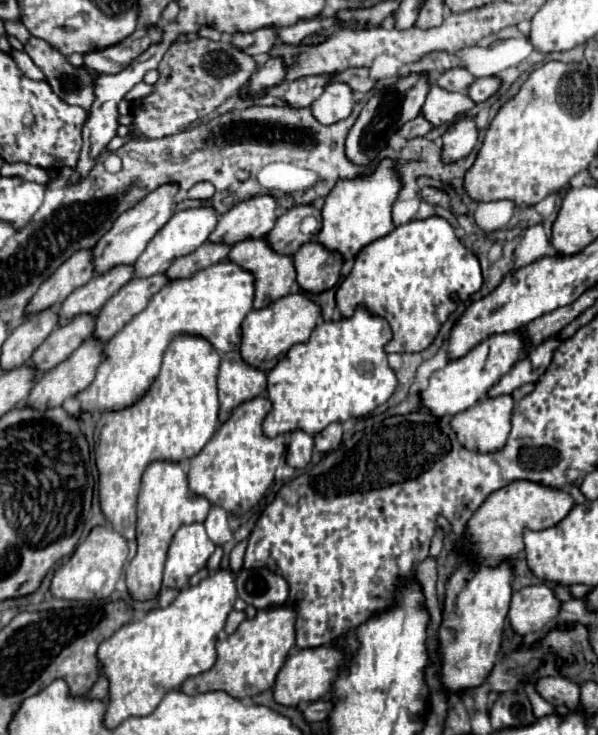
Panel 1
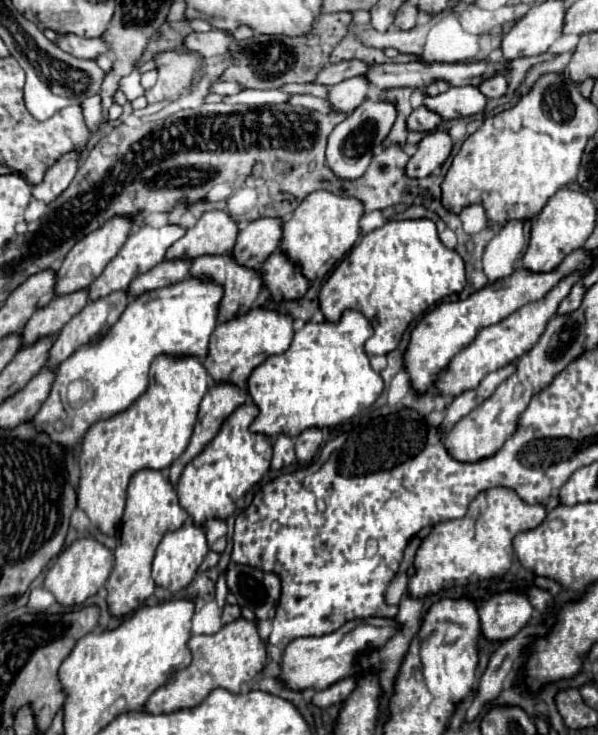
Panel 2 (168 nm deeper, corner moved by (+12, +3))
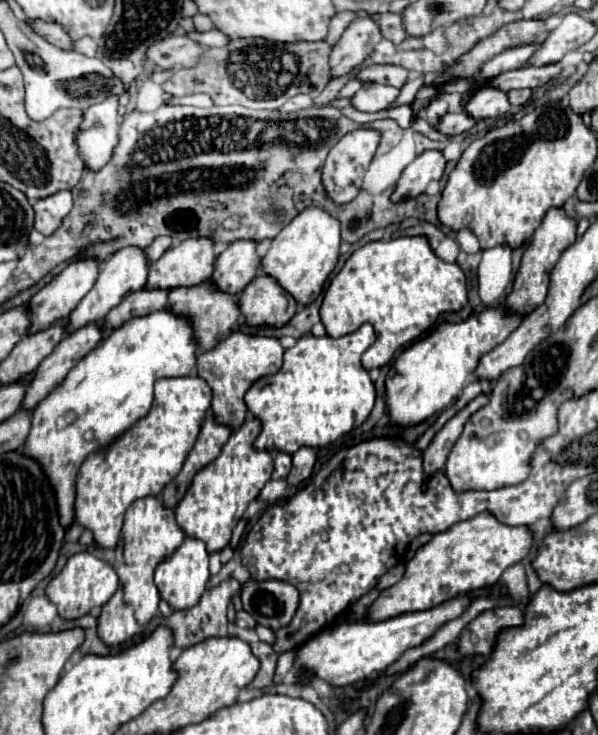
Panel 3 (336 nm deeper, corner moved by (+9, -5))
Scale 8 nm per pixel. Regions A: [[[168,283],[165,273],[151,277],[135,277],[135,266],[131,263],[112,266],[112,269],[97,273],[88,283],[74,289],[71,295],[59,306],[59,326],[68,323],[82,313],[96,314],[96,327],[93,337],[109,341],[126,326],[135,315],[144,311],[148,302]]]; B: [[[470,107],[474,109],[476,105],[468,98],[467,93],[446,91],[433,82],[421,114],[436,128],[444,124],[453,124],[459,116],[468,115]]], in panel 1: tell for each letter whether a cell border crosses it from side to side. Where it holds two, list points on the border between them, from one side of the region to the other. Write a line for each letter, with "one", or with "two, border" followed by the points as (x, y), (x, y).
A: two, border (134, 275), (114, 294), (96, 314)
B: one

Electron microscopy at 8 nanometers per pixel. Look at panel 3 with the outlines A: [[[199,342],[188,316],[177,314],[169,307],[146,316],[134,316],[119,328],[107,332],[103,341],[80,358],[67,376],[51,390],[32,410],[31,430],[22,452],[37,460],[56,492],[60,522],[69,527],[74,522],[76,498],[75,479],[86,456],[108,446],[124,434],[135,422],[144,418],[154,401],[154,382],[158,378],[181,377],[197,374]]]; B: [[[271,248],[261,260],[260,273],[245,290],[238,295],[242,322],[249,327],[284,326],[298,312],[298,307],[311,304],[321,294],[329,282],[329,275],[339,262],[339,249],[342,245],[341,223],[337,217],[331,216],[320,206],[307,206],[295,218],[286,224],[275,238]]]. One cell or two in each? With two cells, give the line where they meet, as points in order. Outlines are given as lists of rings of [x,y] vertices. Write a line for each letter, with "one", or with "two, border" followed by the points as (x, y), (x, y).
A: one
B: two, border (260, 271), (264, 270), (269, 273), (299, 305)

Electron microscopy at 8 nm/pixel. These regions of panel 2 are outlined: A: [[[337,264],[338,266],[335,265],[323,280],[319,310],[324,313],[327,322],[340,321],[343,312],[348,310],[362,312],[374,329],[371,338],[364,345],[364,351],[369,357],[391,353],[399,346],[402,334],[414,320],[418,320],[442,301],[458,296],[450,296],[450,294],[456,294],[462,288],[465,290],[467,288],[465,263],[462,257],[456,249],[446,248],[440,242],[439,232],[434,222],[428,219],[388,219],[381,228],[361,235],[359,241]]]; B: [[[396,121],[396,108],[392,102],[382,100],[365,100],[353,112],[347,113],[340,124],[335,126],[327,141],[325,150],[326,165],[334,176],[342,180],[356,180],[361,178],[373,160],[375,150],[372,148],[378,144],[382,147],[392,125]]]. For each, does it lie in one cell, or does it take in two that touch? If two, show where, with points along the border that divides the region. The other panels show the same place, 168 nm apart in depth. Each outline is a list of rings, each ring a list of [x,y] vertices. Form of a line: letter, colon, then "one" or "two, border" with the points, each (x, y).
A: one
B: one

